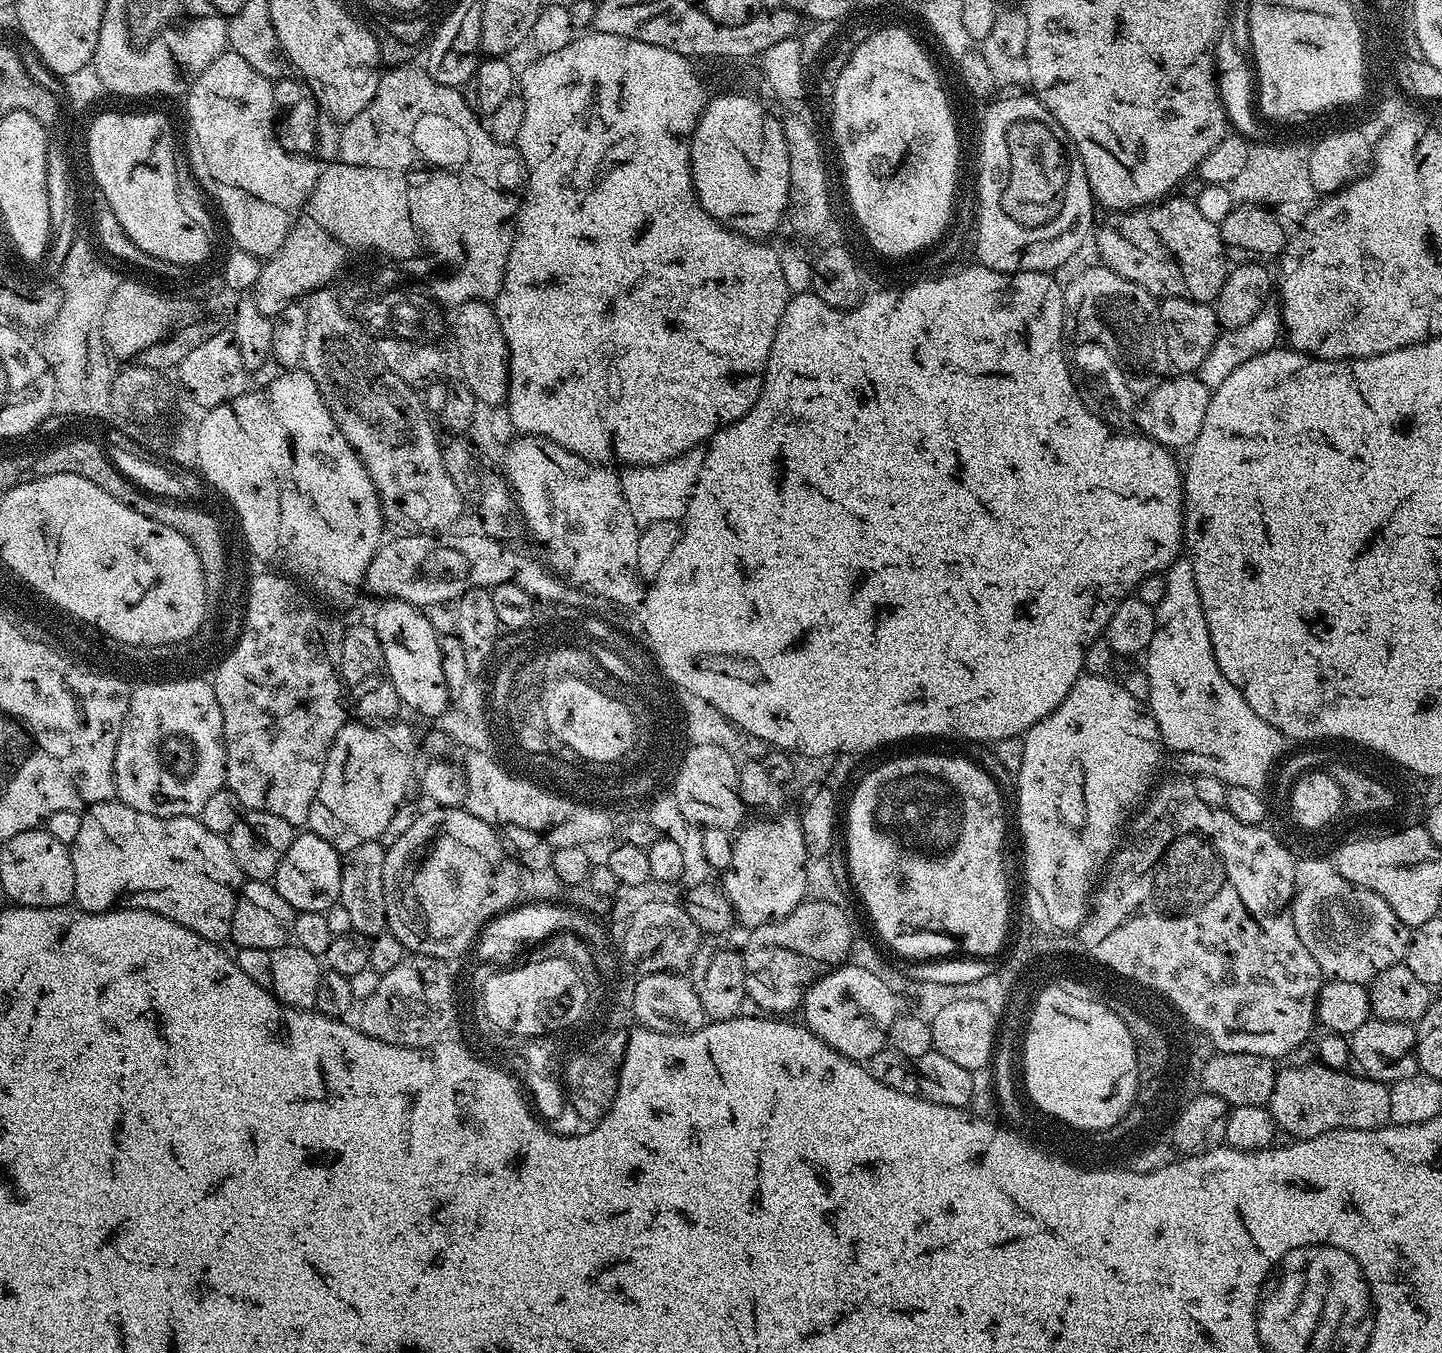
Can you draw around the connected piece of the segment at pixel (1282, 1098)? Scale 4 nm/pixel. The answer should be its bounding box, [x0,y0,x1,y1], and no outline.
[1266,1062,1390,1140]

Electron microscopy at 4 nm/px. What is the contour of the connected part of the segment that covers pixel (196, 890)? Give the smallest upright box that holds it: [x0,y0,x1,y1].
[70,802,246,942]

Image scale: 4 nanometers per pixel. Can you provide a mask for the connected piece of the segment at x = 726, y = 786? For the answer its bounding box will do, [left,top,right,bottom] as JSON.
[674,744,746,830]

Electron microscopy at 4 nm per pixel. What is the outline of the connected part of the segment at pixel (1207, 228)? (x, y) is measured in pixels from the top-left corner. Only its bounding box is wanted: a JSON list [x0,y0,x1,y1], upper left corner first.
[1094,194,1230,304]

